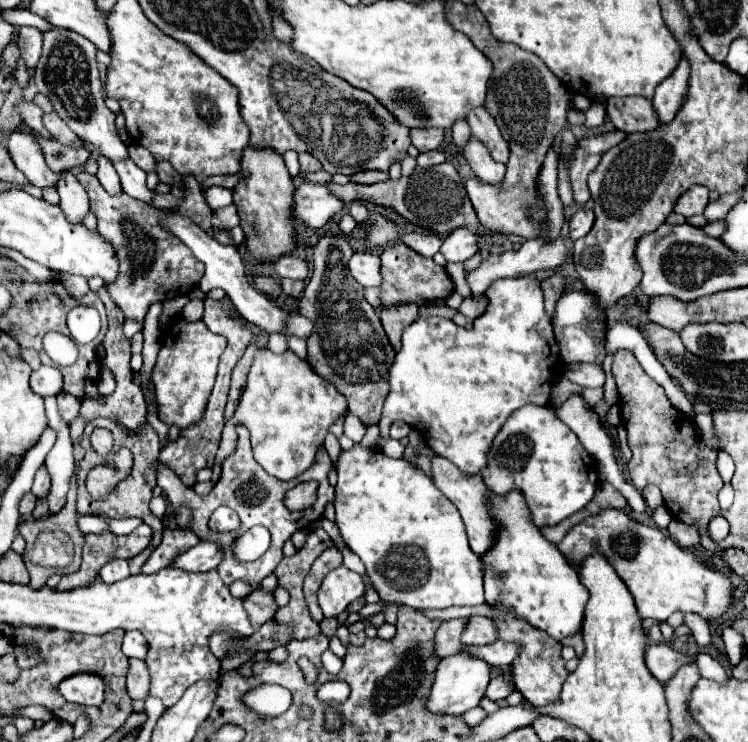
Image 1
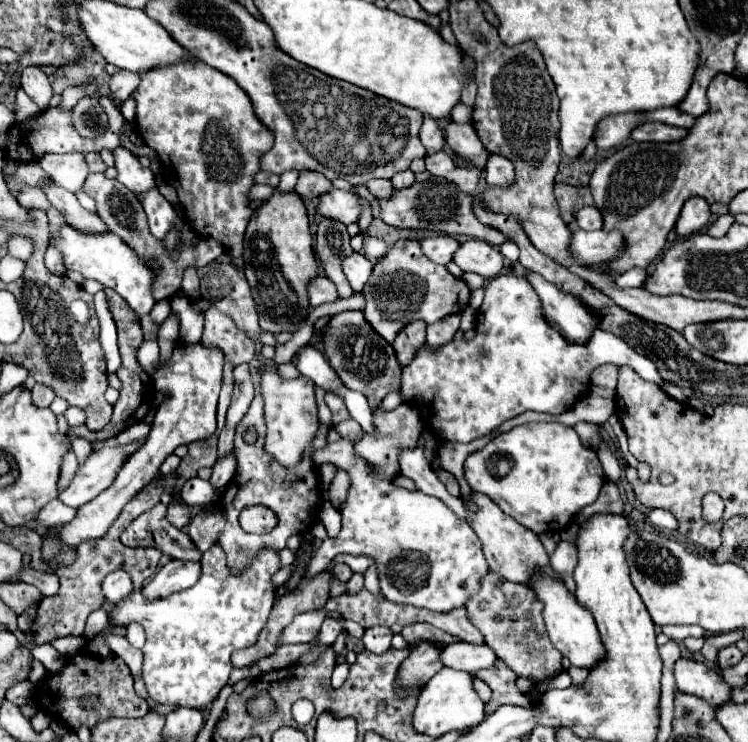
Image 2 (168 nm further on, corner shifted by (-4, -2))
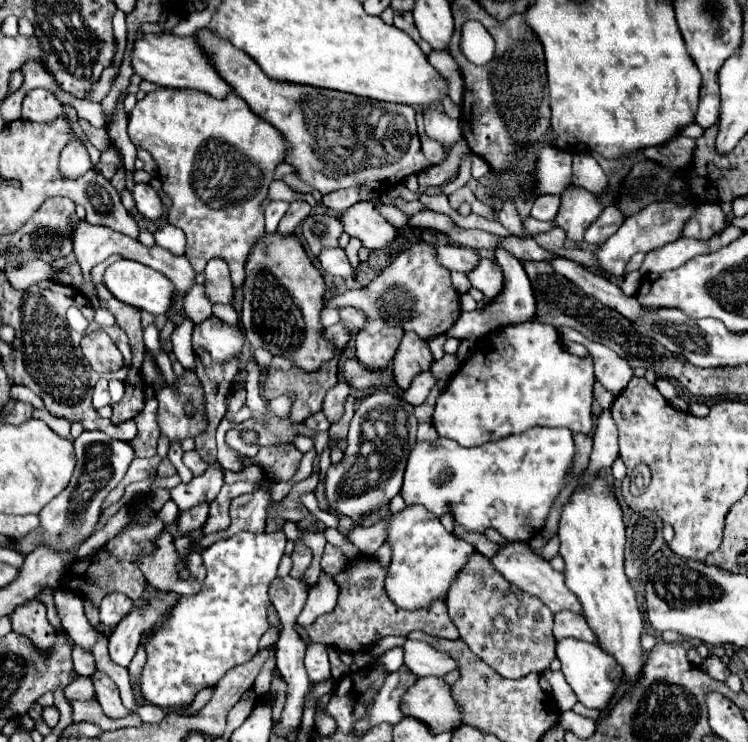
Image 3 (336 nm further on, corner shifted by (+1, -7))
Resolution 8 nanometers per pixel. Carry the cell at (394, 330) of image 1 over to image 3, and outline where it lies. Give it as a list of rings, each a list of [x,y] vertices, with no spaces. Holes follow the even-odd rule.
[[[407,332],[391,364],[393,380],[399,386],[399,390],[407,390],[413,378],[421,372],[427,372],[431,364],[433,364],[433,356],[427,342],[419,340],[419,336],[415,336],[413,332]]]

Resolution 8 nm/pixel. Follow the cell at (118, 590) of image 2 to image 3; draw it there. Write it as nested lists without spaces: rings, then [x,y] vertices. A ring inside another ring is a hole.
[[[113,592],[113,594],[105,596],[99,606],[101,624],[107,628],[115,628],[131,612],[131,608],[133,608],[133,600],[123,596],[121,592]]]

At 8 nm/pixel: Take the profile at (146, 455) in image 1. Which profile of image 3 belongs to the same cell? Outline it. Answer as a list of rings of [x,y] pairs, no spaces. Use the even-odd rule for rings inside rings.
[[[161,532],[155,540],[153,554],[141,556],[141,570],[147,578],[147,582],[161,592],[177,592],[179,596],[195,596],[195,592],[201,590],[205,580],[205,566],[199,552],[191,552],[187,560],[181,560],[175,552],[173,538],[169,532]],[[177,562],[185,562],[191,578],[179,580]]]

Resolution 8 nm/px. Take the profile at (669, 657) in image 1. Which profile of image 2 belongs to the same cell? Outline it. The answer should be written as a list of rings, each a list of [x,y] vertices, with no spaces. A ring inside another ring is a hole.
[[[680,657],[674,663],[674,679],[678,691],[708,699],[712,707],[720,707],[722,703],[730,701],[730,687],[728,683],[724,687],[722,675],[692,657]]]

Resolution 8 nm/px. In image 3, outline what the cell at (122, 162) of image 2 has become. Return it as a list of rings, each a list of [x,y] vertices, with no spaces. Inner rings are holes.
[[[135,184],[133,186],[133,198],[137,210],[151,222],[159,220],[163,216],[163,204],[159,194],[149,184]]]

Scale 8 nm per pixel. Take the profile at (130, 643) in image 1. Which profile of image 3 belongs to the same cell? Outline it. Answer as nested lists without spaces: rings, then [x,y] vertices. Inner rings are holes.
[[[163,592],[159,598],[153,598],[149,604],[139,606],[135,610],[131,610],[121,624],[113,630],[113,634],[109,636],[109,656],[115,664],[127,668],[129,662],[133,660],[139,640],[141,640],[141,632],[147,628],[153,628],[155,622],[159,618],[163,618],[173,604],[177,602],[177,594],[175,592]]]

